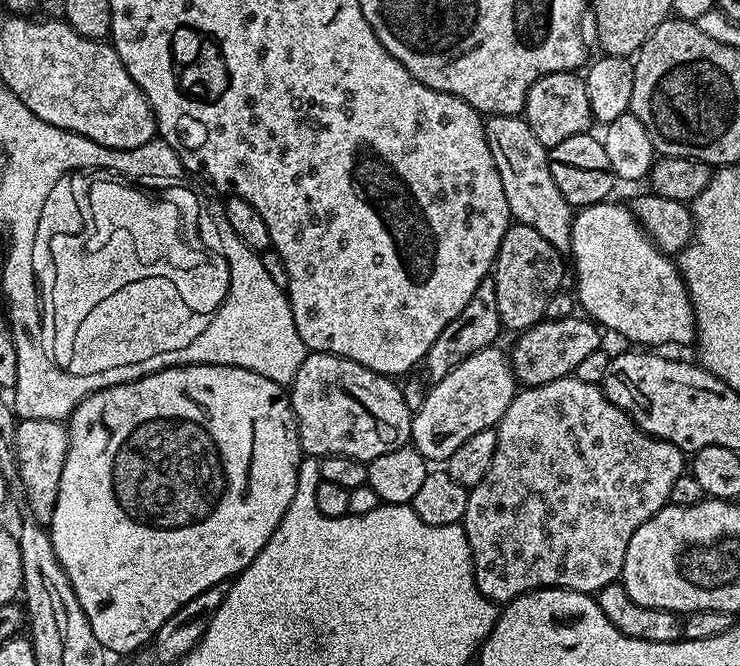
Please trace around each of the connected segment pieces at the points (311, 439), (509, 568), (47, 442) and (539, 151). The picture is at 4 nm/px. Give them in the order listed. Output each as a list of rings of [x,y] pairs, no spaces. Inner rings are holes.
[[[309,351],[305,355],[302,366],[298,366],[298,374],[292,379],[290,385],[290,399],[292,409],[296,415],[296,425],[300,431],[300,451],[308,458],[323,458],[325,456],[349,456],[355,460],[363,460],[365,462],[378,458],[382,454],[390,454],[390,450],[398,450],[405,447],[412,438],[412,417],[413,409],[409,408],[404,401],[404,393],[401,385],[395,379],[380,375],[379,372],[371,372],[366,366],[362,366],[353,360],[347,360],[341,356],[332,356],[329,352]]]
[[[574,374],[546,382],[544,385],[525,387],[517,391],[516,397],[510,402],[506,414],[501,418],[496,429],[496,448],[490,470],[478,486],[469,489],[462,521],[464,533],[467,534],[472,550],[475,584],[479,592],[493,603],[508,604],[517,596],[523,596],[539,588],[573,589],[576,592],[593,595],[599,593],[607,584],[617,583],[624,570],[626,546],[630,538],[634,538],[634,530],[638,530],[642,522],[646,522],[654,514],[658,514],[658,510],[666,507],[670,501],[670,490],[674,488],[674,482],[678,482],[678,478],[685,475],[685,453],[670,442],[645,434],[625,412],[618,410],[618,406],[610,402],[610,398],[606,398],[601,385],[582,382]]]
[[[46,418],[20,420],[16,426],[16,465],[20,471],[18,484],[24,487],[31,519],[45,526],[51,525],[54,506],[62,478],[62,466],[68,453],[68,430],[61,421]]]
[[[523,115],[488,116],[484,120],[484,133],[490,146],[490,154],[498,166],[502,178],[502,190],[506,190],[506,202],[513,221],[534,226],[550,246],[564,254],[572,247],[572,205],[562,198],[562,190],[554,186],[554,174],[550,174],[548,149],[534,138],[534,130]]]

